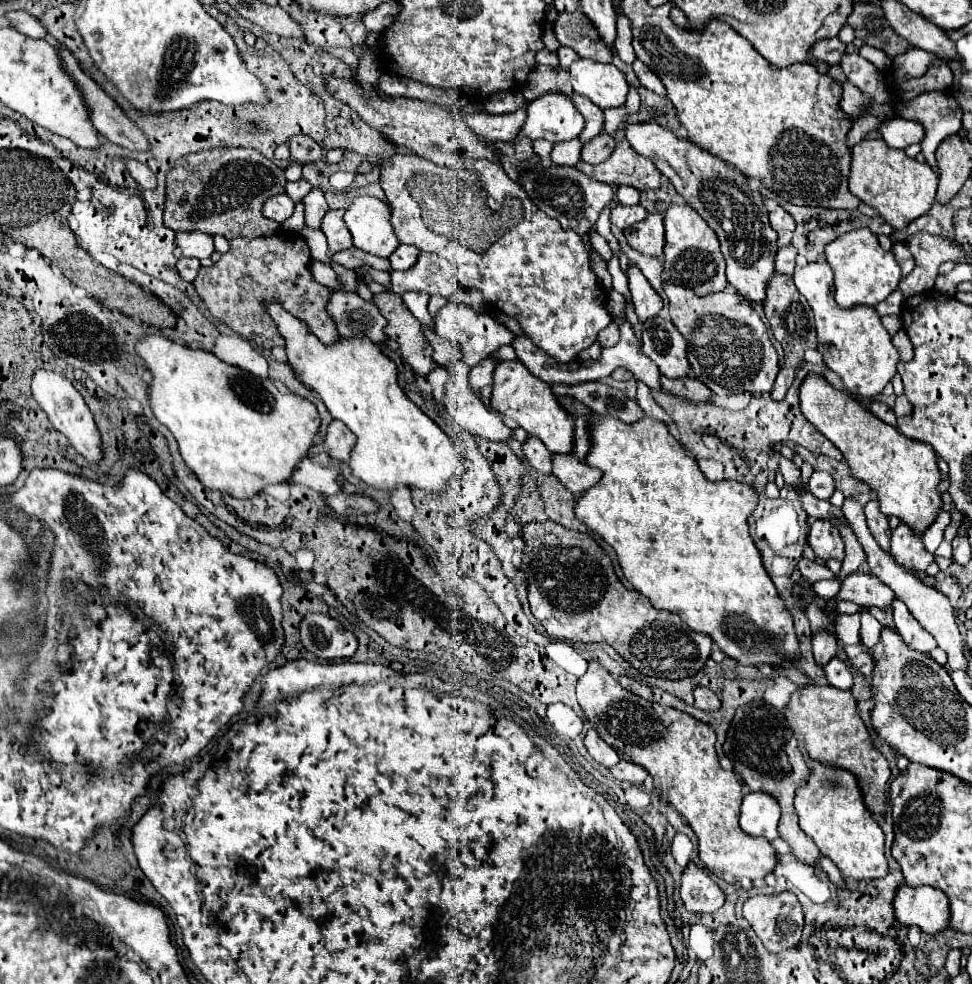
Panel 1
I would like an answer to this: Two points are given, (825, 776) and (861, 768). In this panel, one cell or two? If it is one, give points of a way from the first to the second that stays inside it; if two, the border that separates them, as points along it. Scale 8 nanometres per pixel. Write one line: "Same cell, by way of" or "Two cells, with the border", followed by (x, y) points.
Two cells, with the border (808, 762), (830, 765), (852, 773), (857, 778), (857, 783), (859, 784), (859, 789), (867, 809), (870, 809), (875, 817)

